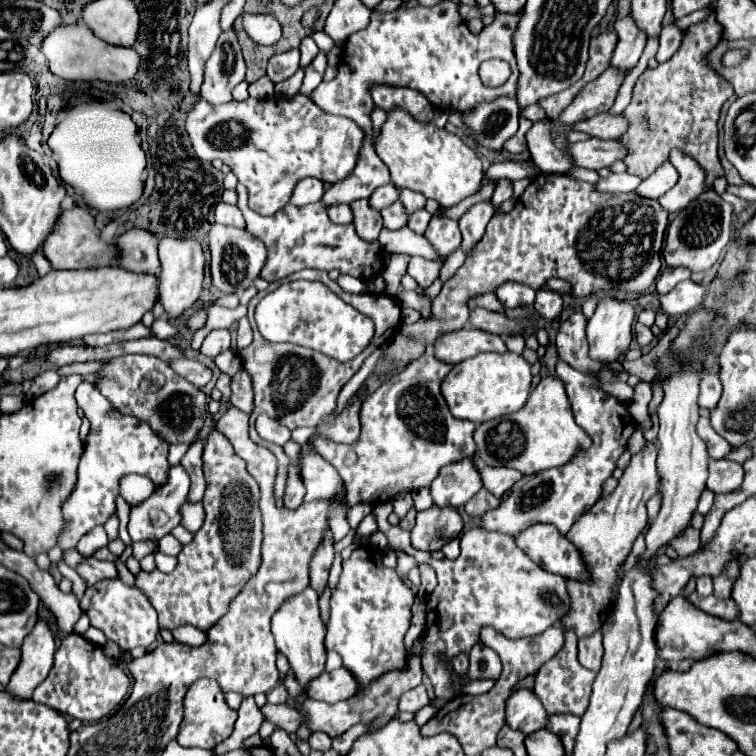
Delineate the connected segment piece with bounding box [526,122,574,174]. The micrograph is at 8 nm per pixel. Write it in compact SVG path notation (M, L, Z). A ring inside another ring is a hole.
M536 122L530 128L530 132L526 134L530 156L542 172L564 174L572 170L574 164L570 164L570 156L566 156L566 148L558 148L554 142L550 142L548 132L550 132L550 122Z

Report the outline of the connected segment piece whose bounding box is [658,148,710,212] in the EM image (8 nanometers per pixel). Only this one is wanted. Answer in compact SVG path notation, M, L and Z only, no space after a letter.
M678 148L670 152L670 162L678 170L680 180L672 190L660 196L658 202L662 204L664 210L678 212L684 206L688 206L692 200L696 200L702 192L710 190L710 186L706 184L706 174L702 172L702 168L698 168L698 164L694 164L694 160L690 160L688 156L682 156Z

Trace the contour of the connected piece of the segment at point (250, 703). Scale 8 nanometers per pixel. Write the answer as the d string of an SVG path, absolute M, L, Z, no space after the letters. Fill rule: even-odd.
M244 698L240 708L238 708L238 720L234 726L234 732L214 748L214 754L226 754L230 750L238 750L242 746L242 742L252 736L258 734L262 722L266 720L266 716L260 712L260 708L256 706L254 698Z

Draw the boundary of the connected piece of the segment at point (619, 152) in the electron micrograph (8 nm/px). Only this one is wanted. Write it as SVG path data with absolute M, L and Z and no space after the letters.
M588 138L584 142L576 142L568 146L576 166L580 168L608 168L618 160L624 160L628 154L626 144L620 140L598 140L598 138Z

